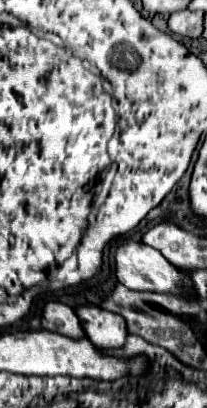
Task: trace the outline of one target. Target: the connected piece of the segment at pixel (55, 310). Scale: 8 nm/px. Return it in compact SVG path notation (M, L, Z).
M50 301L44 305L42 327L46 331L54 331L54 333L74 337L74 339L86 337L76 311L64 303L58 303L58 301Z

